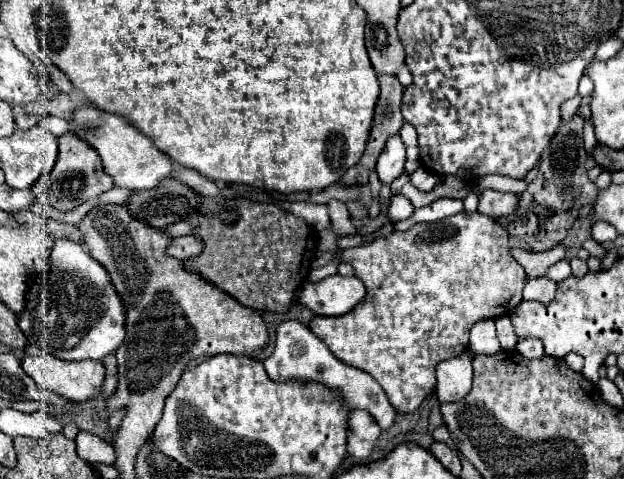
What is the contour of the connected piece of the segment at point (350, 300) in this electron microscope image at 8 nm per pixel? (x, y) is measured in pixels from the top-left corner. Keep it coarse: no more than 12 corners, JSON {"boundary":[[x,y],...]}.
{"boundary":[[358,277],[304,283],[298,303],[344,315],[366,295]]}

